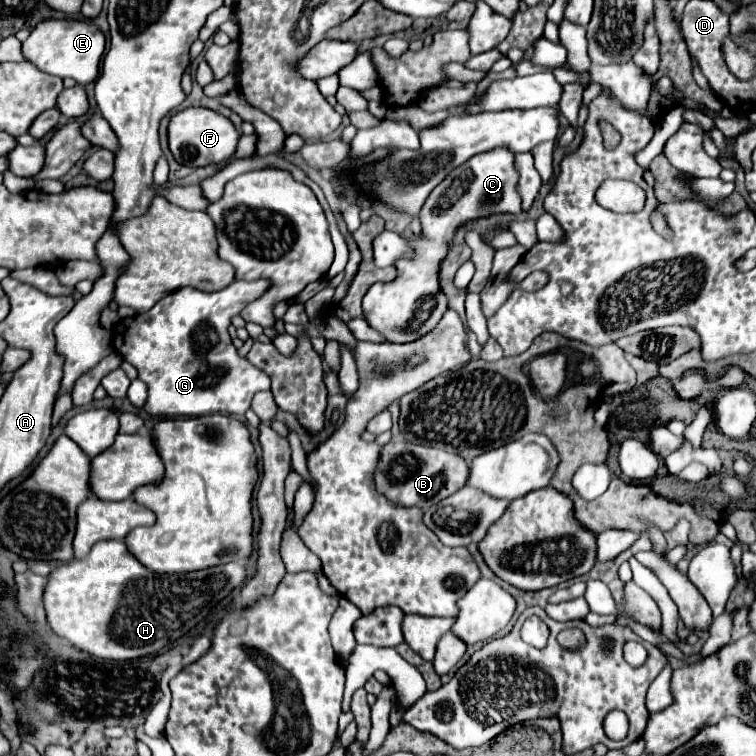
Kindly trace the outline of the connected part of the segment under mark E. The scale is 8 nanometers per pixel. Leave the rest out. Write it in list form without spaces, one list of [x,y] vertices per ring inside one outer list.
[[[47,19],[39,23],[31,31],[29,39],[23,43],[23,55],[27,61],[31,61],[41,71],[57,75],[61,79],[71,77],[79,85],[87,85],[97,79],[103,51],[105,51],[103,31],[95,23],[79,19]]]

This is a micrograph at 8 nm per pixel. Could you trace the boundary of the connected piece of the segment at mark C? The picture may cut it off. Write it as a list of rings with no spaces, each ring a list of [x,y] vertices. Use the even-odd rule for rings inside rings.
[[[507,147],[485,151],[471,157],[467,163],[451,171],[429,195],[421,209],[421,235],[417,241],[409,241],[415,251],[413,261],[399,261],[397,277],[391,283],[375,283],[363,297],[363,311],[369,325],[381,331],[393,343],[415,341],[427,331],[433,331],[447,309],[447,299],[439,289],[439,263],[447,253],[447,245],[453,239],[455,229],[475,217],[487,217],[489,213],[519,213],[521,199],[517,191],[519,173],[515,171],[515,153]],[[427,299],[433,299],[433,307],[423,317],[419,311]]]

